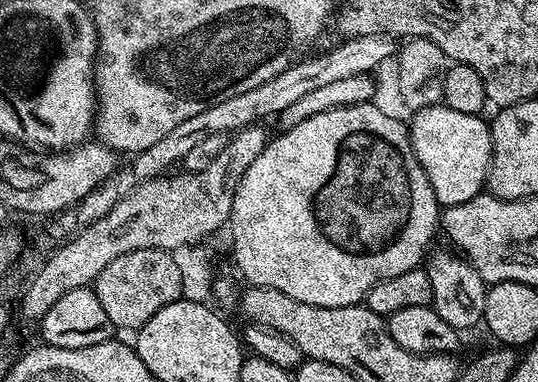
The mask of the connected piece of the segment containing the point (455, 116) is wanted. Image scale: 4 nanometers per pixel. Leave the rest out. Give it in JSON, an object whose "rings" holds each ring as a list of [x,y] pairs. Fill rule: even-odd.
{"rings":[[[444,105],[412,112],[407,123],[409,140],[442,208],[463,205],[463,201],[471,201],[486,190],[493,146],[490,124],[483,120],[481,115],[459,113]]]}

